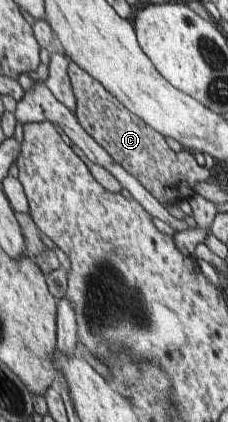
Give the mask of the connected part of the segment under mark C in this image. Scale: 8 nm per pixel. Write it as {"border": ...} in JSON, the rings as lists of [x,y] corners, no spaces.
{"border":[[[71,61],[69,75],[77,98],[77,109],[74,113],[83,129],[164,206],[176,204],[180,200],[188,202],[197,193],[199,184],[211,180],[212,168],[201,165],[192,150],[182,148],[180,152],[174,152],[170,144],[166,145],[166,138],[160,131],[128,110],[116,95],[87,70],[78,66],[78,63]]]}

